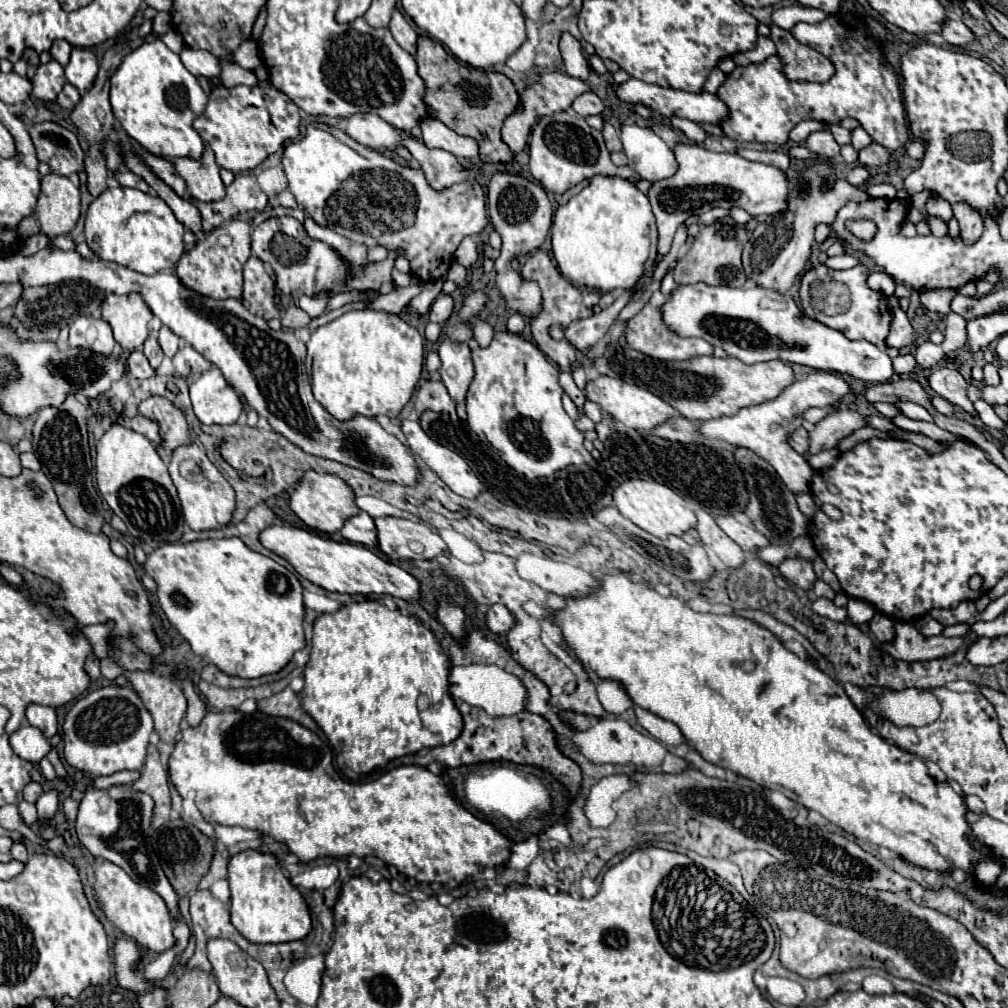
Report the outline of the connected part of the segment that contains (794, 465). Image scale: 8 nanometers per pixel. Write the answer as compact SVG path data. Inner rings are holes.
M794 367L796 369L794 372L798 372L801 378L795 379L792 385L786 387L776 399L760 403L756 407L750 407L750 409L740 409L734 417L720 417L720 419L704 421L698 425L698 429L706 439L718 439L718 441L726 441L730 445L740 445L740 447L752 449L754 453L764 457L778 471L784 485L792 493L800 495L800 493L808 493L814 469L808 465L806 457L798 455L788 445L788 435L802 425L802 413L806 409L832 405L838 399L842 399L850 391L850 387L842 377L834 375L834 372L815 370L808 377L804 377L802 376L803 369Z

